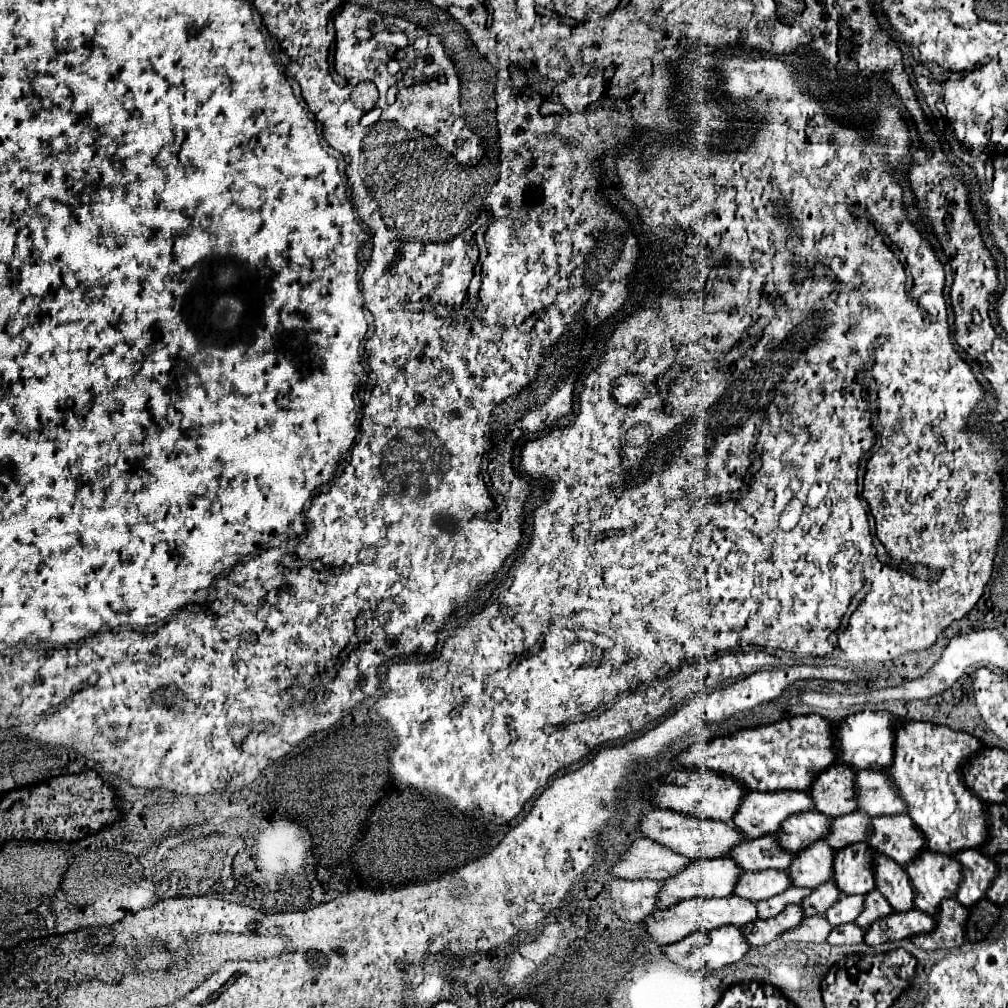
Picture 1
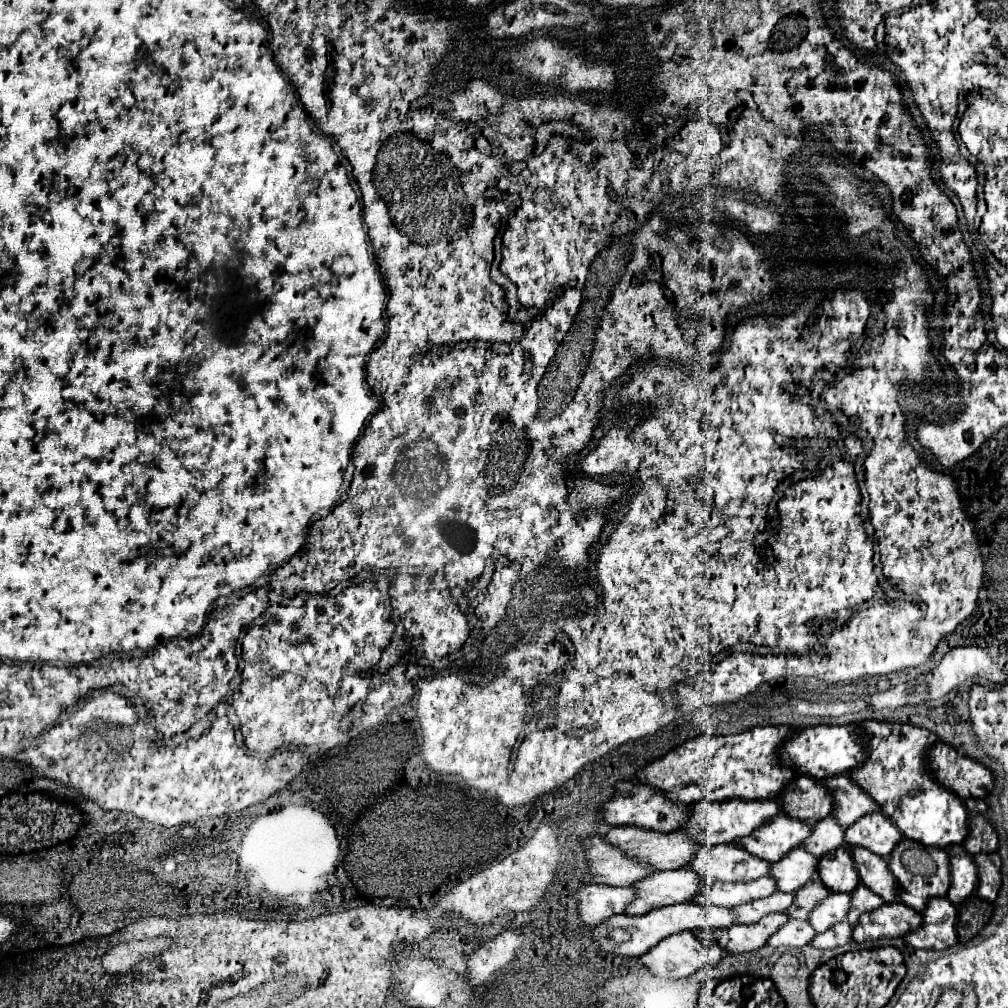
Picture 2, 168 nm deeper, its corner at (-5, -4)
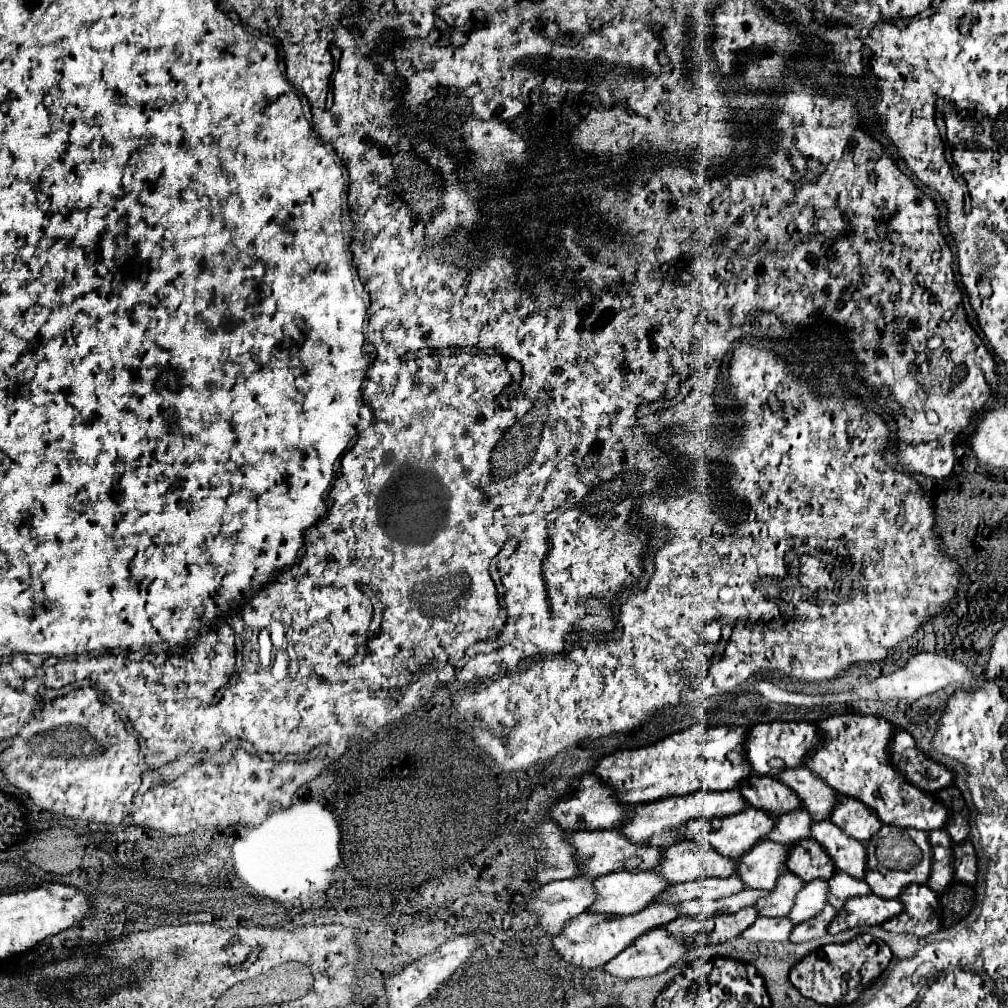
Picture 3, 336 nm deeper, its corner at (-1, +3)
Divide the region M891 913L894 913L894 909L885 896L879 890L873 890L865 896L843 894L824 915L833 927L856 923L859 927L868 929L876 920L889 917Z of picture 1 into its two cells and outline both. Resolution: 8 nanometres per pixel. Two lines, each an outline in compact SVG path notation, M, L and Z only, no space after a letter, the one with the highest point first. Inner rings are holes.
M873 890L865 895L863 912L855 919L855 923L863 929L868 929L876 920L889 917L891 913L894 913L894 909L885 896L879 890Z
M842 895L839 901L831 905L824 913L828 923L835 926L841 924L855 923L855 919L863 912L865 896L861 895Z

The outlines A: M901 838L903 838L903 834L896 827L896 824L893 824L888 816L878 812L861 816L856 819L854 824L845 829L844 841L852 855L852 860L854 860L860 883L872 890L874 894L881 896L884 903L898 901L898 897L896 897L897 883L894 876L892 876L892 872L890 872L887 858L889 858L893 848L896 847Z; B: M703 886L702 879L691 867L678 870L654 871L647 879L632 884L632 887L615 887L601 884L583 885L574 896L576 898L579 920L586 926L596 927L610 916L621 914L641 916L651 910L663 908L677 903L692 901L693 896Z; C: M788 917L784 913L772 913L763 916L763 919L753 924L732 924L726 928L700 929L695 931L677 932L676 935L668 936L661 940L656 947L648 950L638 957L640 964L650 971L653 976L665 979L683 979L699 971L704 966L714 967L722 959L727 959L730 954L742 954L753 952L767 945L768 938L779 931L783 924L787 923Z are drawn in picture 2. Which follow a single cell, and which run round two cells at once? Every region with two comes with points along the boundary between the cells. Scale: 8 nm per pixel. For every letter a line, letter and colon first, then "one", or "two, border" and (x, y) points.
A: two, border (846, 845), (850, 844), (867, 848), (886, 859)
B: two, border (630, 887), (634, 890), (634, 897), (624, 908), (623, 912)
C: two, border (697, 932), (697, 936), (701, 940), (707, 944), (717, 943), (729, 954)

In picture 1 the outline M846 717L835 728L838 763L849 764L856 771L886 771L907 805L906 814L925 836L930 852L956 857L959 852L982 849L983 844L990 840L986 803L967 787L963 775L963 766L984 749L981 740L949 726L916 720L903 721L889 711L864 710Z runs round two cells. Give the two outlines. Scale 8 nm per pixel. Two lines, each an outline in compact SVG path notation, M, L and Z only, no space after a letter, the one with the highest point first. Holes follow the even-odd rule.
M864 710L848 715L835 728L838 763L849 764L859 770L887 771L895 758L895 733L903 723L901 717L889 711Z
M916 720L903 721L895 733L895 758L886 774L891 776L900 797L907 805L906 814L911 817L916 828L925 836L930 852L956 857L956 854L970 849L982 849L990 840L986 803L967 787L963 766L976 758L984 749L983 742L967 732L953 730L949 726Z

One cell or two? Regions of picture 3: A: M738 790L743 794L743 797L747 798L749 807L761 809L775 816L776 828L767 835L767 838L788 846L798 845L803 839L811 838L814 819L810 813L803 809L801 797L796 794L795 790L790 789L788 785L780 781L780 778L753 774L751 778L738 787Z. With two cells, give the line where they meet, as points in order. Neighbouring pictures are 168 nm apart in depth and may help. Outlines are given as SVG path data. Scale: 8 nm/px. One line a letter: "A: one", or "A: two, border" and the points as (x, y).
A: two, border (802, 809), (796, 808), (775, 817)

